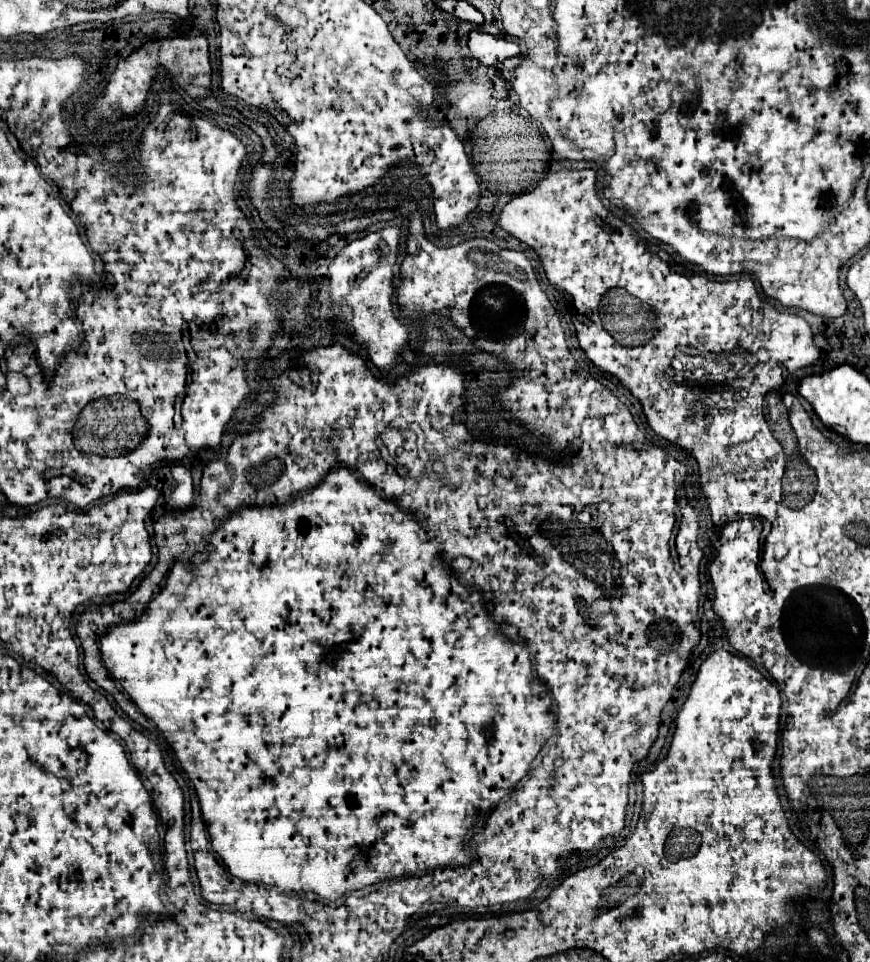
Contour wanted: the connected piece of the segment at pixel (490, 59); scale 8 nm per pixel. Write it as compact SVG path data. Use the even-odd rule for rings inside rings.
M477 29L469 33L469 49L485 65L495 65L503 59L519 55L519 45L515 41L507 41Z

